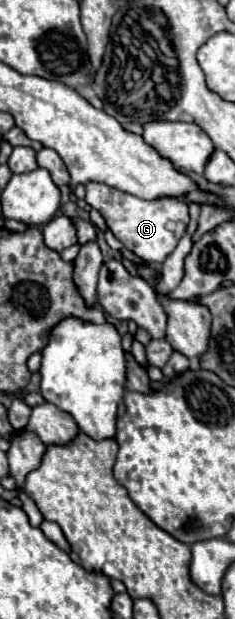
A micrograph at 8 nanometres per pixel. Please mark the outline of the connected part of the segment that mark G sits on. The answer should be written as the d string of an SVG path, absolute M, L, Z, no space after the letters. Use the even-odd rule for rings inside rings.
M88 182L84 188L86 188L86 202L104 216L112 234L128 250L132 250L134 254L152 264L164 262L164 258L172 254L172 250L176 248L178 240L186 234L188 204L180 202L180 198L154 198L152 202L148 202L98 182Z

